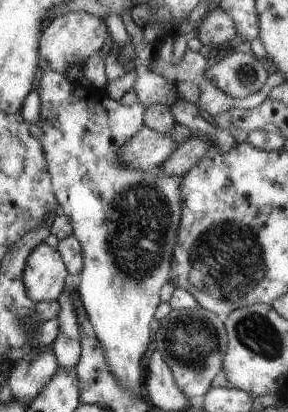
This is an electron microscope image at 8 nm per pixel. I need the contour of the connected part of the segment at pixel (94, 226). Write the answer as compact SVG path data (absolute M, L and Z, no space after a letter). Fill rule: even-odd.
M45 71L40 73L40 85L38 85L38 93L40 96L40 115L37 125L42 130L38 139L42 142L44 155L51 175L53 190L57 195L57 200L61 205L62 211L70 218L73 225L73 234L80 242L84 265L81 272L77 276L77 291L81 297L82 305L87 313L87 319L92 325L92 332L97 340L103 345L105 358L108 362L109 369L117 377L117 382L125 388L136 392L140 396L140 387L142 386L142 356L148 349L150 343L150 321L154 318L156 306L160 301L160 288L164 283L170 281L171 265L173 264L173 249L176 245L178 228L180 225L181 215L183 213L183 200L179 192L179 185L182 176L162 176L157 171L133 170L119 163L119 151L123 149L125 143L132 139L133 135L145 125L145 105L135 103L131 106L120 105L119 101L113 100L108 96L105 88L95 88L88 84L80 84L79 81L71 81L67 76L55 71Z

